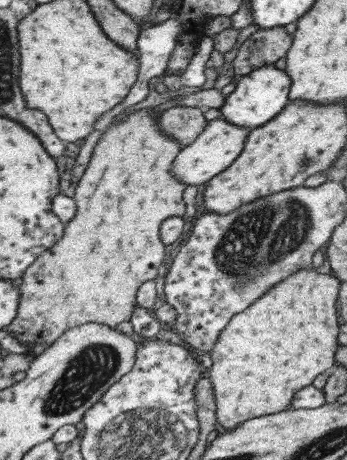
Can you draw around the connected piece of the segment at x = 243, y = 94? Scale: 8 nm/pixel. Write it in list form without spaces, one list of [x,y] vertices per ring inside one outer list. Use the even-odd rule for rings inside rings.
[[[261,65],[249,74],[243,75],[236,84],[235,90],[226,96],[225,104],[220,108],[222,116],[232,125],[257,128],[268,123],[285,108],[290,101],[291,77],[277,69],[275,65]]]

